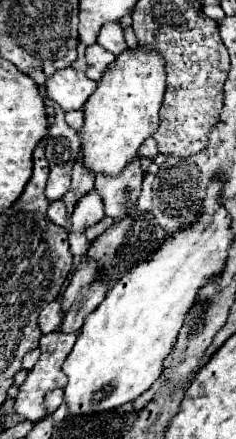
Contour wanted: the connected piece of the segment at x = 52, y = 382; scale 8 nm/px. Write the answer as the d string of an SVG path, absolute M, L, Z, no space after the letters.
M52 331L52 333L40 337L40 351L42 351L42 355L40 355L38 363L34 365L34 369L28 373L26 383L20 387L20 391L18 391L18 395L16 395L16 403L18 403L18 407L24 411L24 413L18 413L18 415L26 417L26 419L32 421L32 423L38 423L38 421L42 421L42 419L48 415L44 407L44 393L46 393L46 391L52 391L52 389L56 389L56 387L64 387L64 385L66 385L66 375L64 375L60 369L62 369L64 359L66 359L68 353L72 351L74 343L76 343L76 333Z

